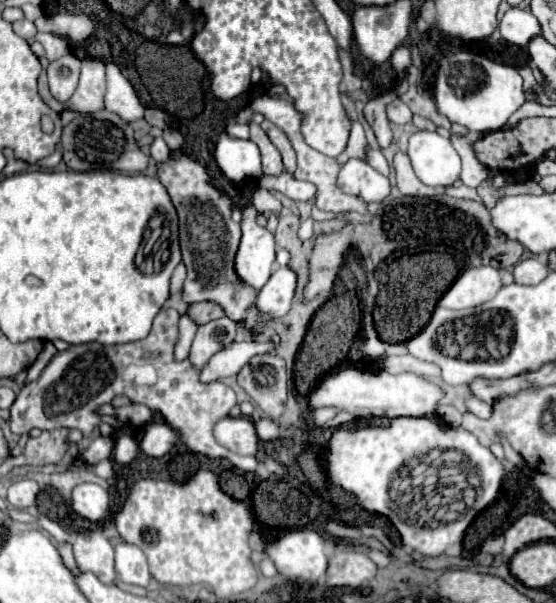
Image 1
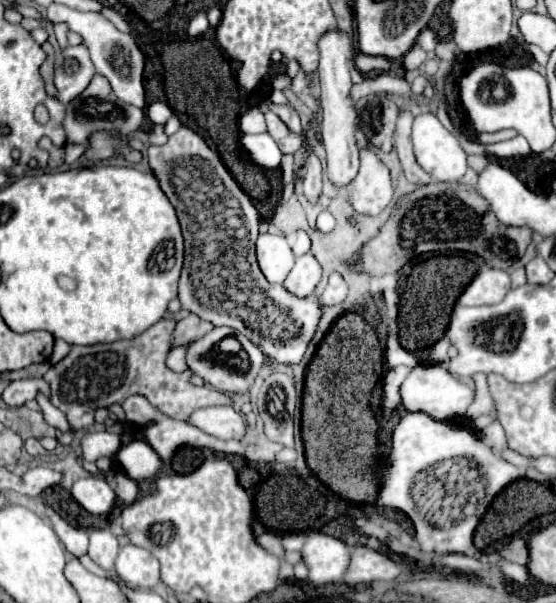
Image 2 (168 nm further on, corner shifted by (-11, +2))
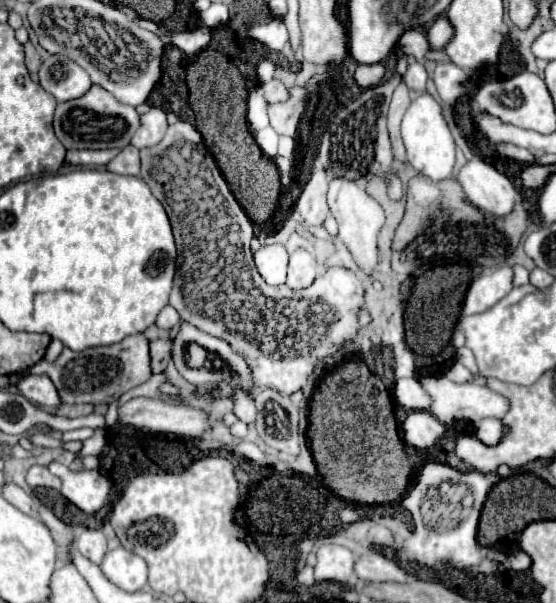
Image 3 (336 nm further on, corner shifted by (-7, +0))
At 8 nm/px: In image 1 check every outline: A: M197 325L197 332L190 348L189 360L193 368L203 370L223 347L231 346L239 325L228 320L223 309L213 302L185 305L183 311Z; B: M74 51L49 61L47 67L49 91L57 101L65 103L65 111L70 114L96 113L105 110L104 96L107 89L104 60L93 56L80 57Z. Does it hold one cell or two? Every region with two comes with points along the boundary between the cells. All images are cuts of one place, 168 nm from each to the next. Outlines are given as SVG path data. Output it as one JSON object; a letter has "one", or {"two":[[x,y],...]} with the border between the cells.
{"A":{"two":[[224,316],[210,320],[197,326]]},"B":{"two":[[82,57],[77,85],[65,104]]}}

